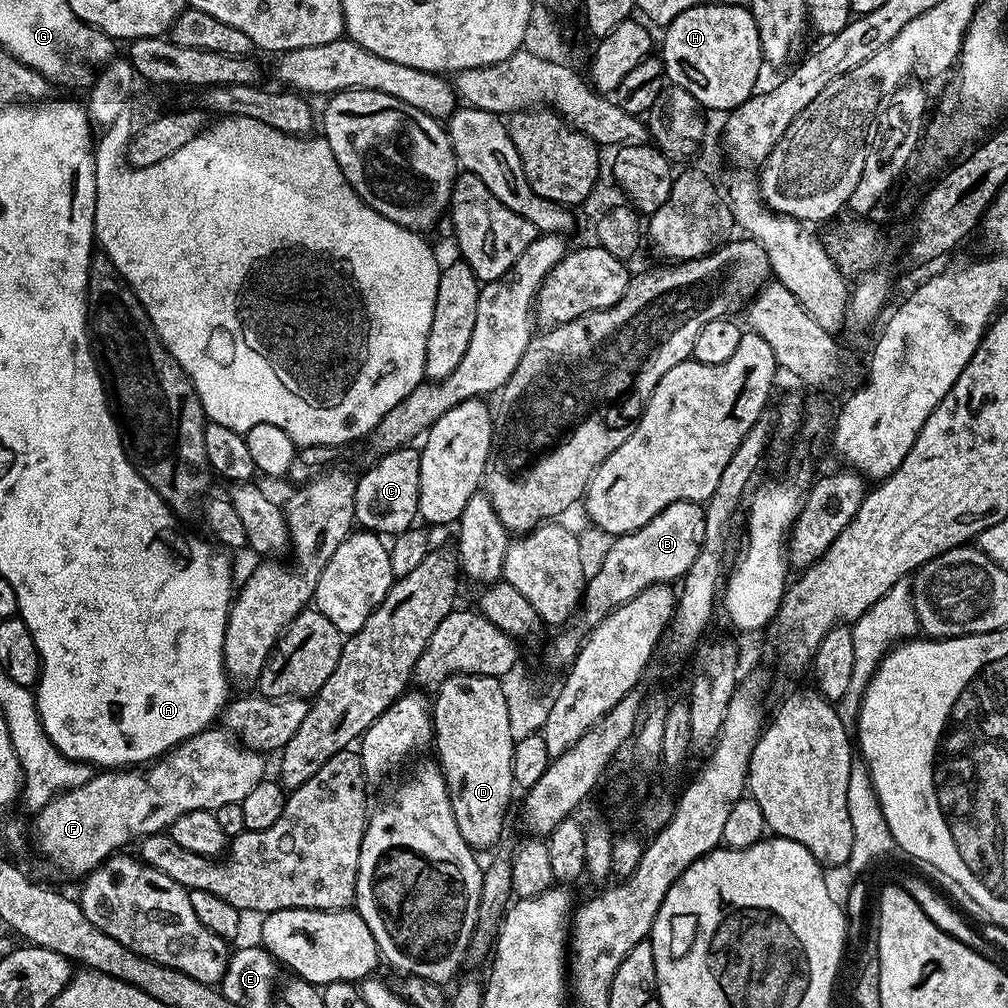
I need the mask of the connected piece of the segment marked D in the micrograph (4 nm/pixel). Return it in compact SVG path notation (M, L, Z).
M451 676L443 680L435 692L436 700L434 696L430 704L435 759L444 773L458 830L462 830L462 838L466 838L473 850L488 848L498 843L504 832L504 815L508 812L514 791L511 768L514 739L510 732L510 718L507 717L506 696L502 694L502 686L495 676Z

